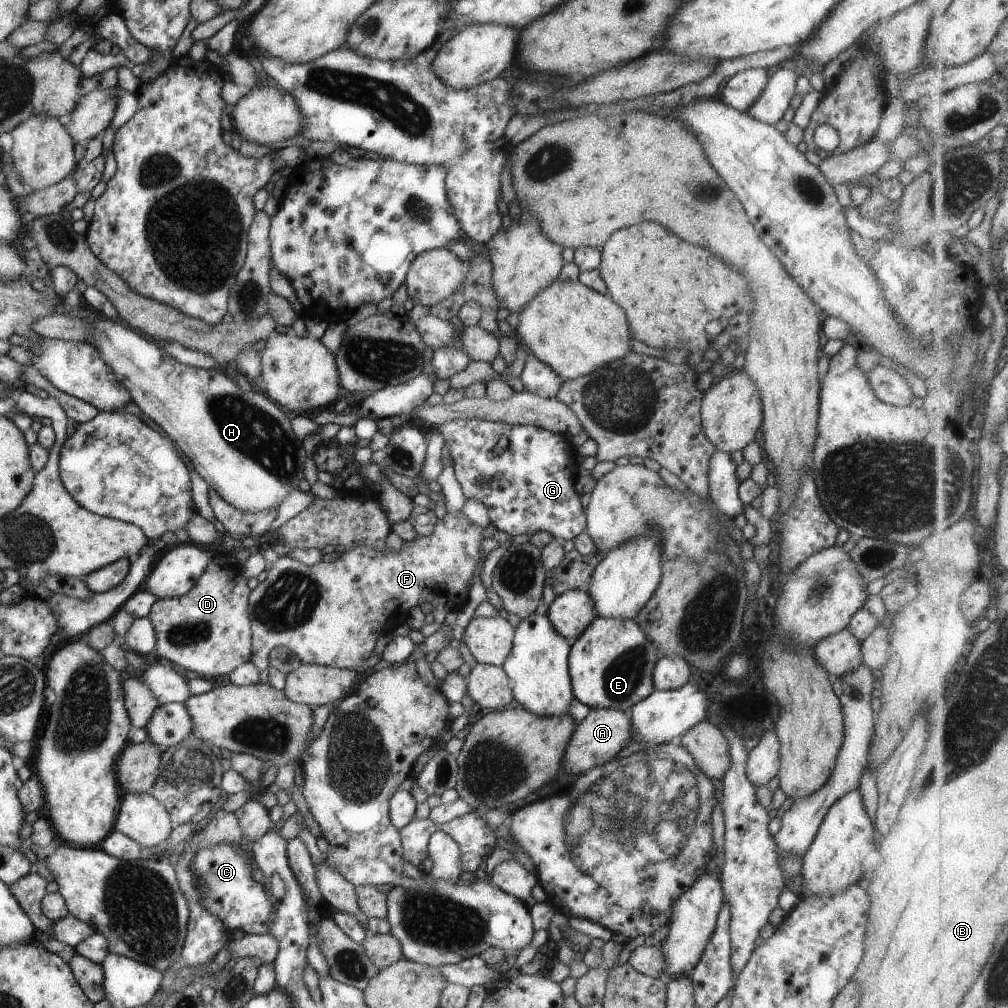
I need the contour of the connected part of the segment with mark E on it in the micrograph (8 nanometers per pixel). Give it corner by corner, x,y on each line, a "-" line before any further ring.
597,616
592,624
574,641
569,654
569,673
575,697
590,709
616,709
630,711
652,691
653,668
660,658
656,644
646,636
634,620
620,620

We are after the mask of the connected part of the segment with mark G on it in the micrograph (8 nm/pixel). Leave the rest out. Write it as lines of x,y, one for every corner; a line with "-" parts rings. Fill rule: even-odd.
454,419
438,427
451,454
456,480
464,496
479,500
488,508
490,522
510,536
548,532
563,540
573,539
585,531
587,516
582,506
582,496
574,489
574,479
579,470
575,463
577,453
569,437
553,433
536,425
511,425
480,419
-
479,477
492,479
490,483
476,485

